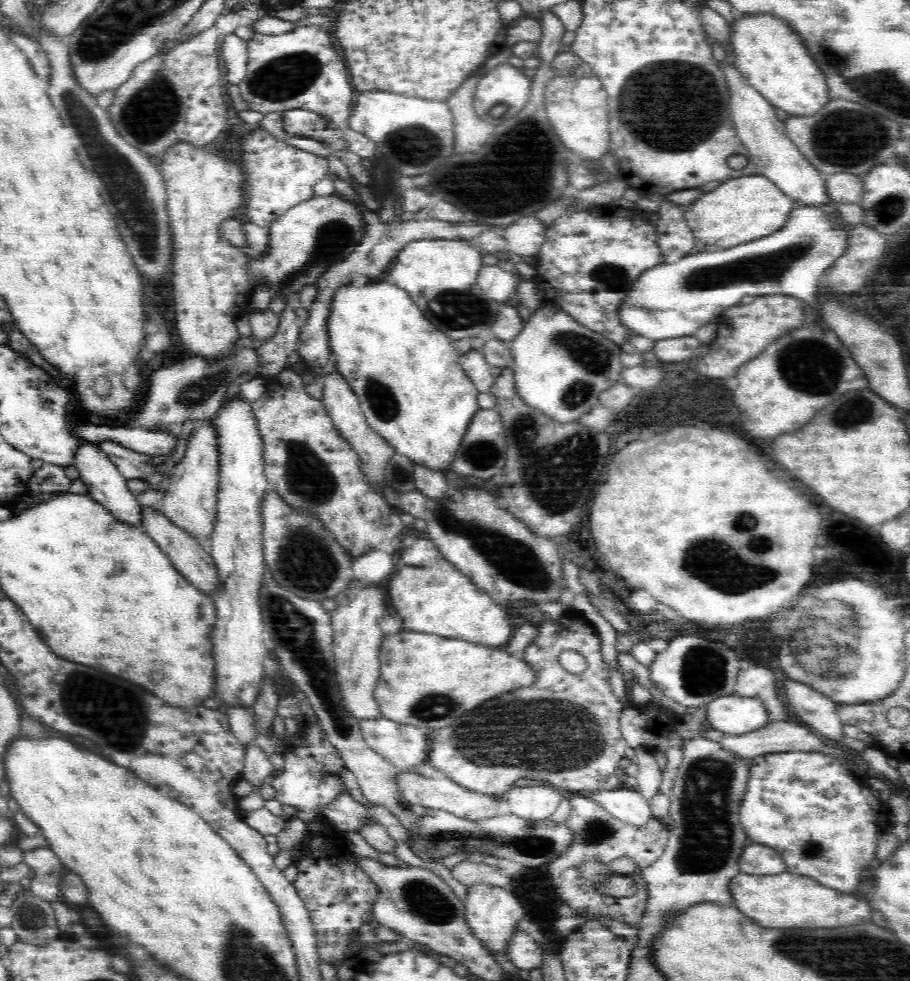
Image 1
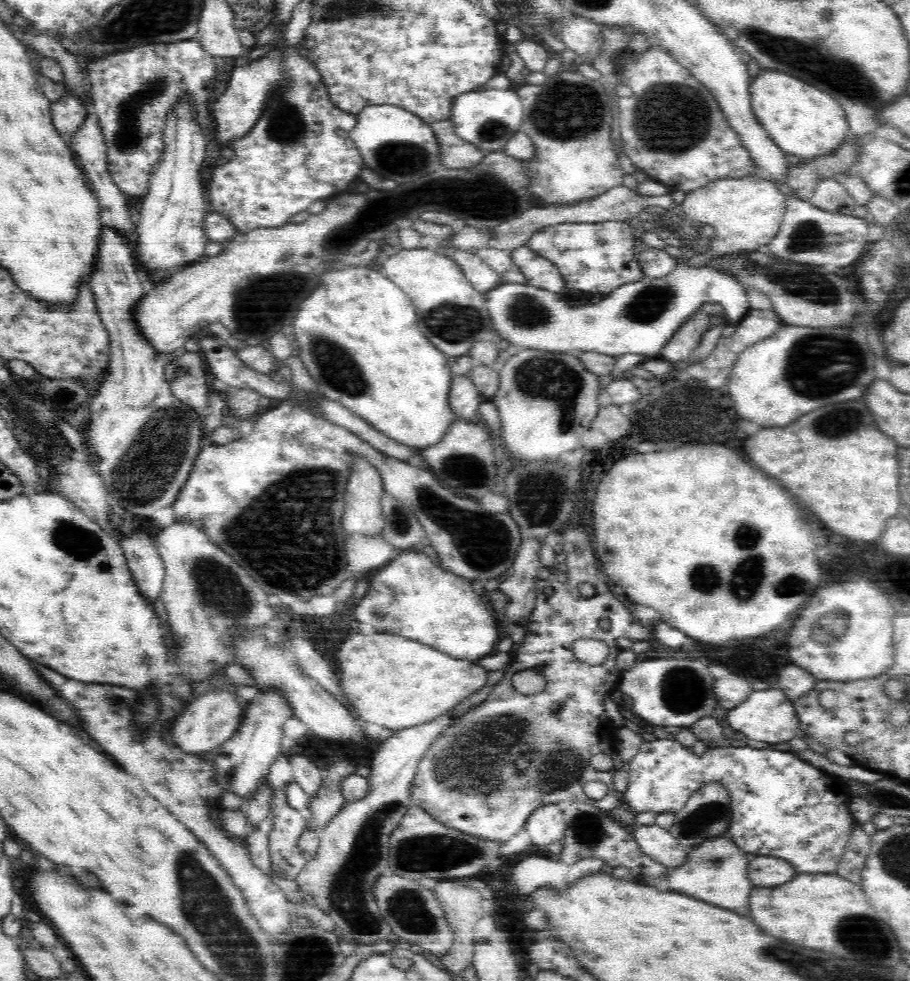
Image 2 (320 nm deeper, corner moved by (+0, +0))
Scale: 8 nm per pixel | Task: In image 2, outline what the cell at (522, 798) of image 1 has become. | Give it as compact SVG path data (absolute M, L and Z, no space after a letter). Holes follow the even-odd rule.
M542 804L526 820L524 829L532 839L532 845L546 847L561 842L566 832L563 811L556 804Z

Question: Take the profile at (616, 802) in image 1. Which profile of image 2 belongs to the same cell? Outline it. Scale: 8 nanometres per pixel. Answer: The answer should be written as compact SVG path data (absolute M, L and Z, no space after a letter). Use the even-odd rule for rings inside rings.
M635 823L632 834L636 836L636 842L642 853L666 866L668 870L682 866L682 860L686 860L688 850L684 852L680 848L678 840L672 837L669 830L662 830L658 826L640 826L640 823Z

